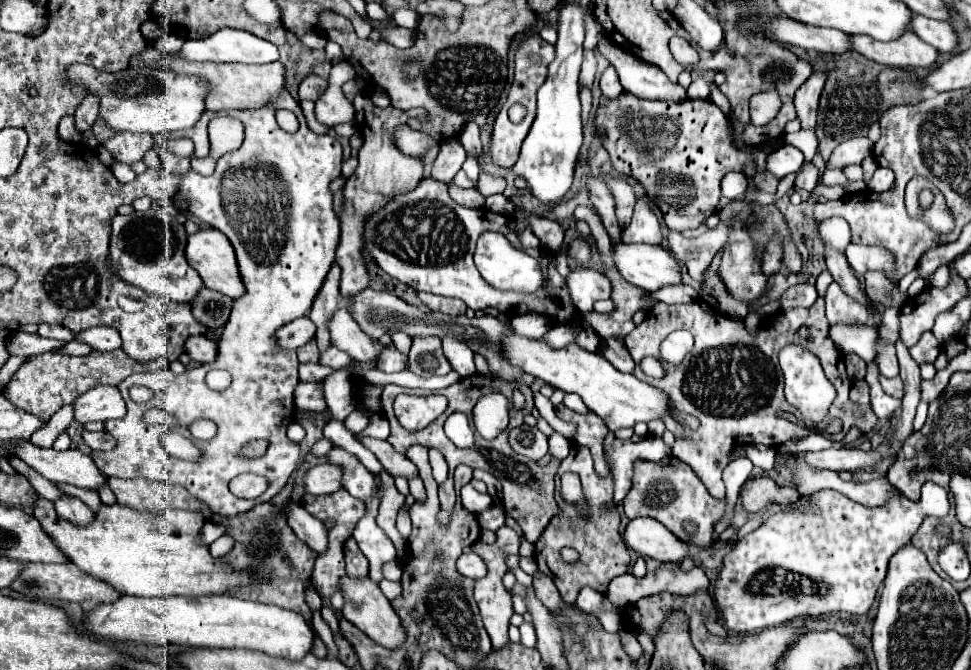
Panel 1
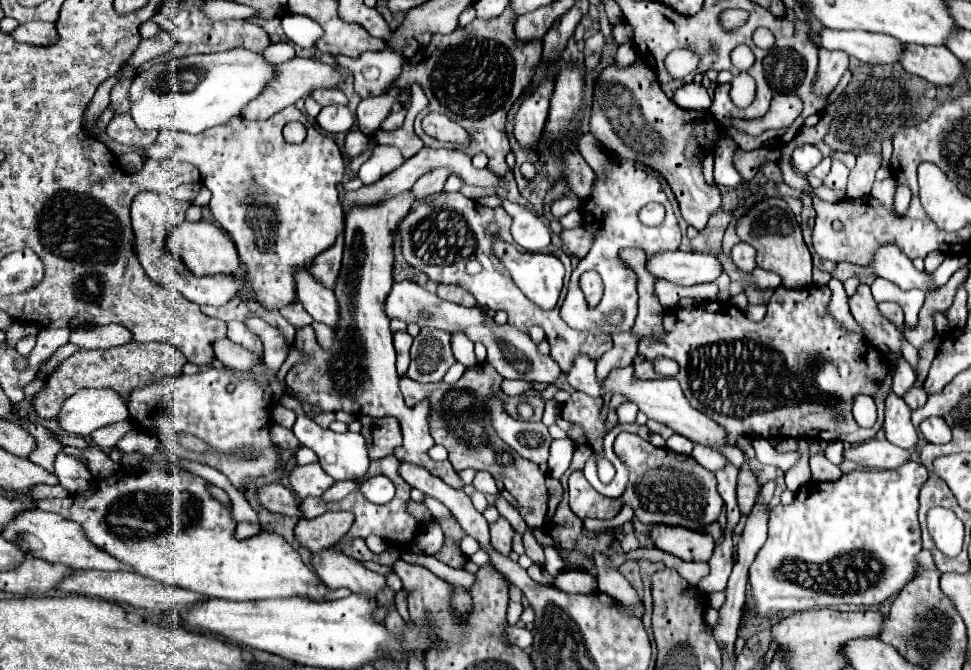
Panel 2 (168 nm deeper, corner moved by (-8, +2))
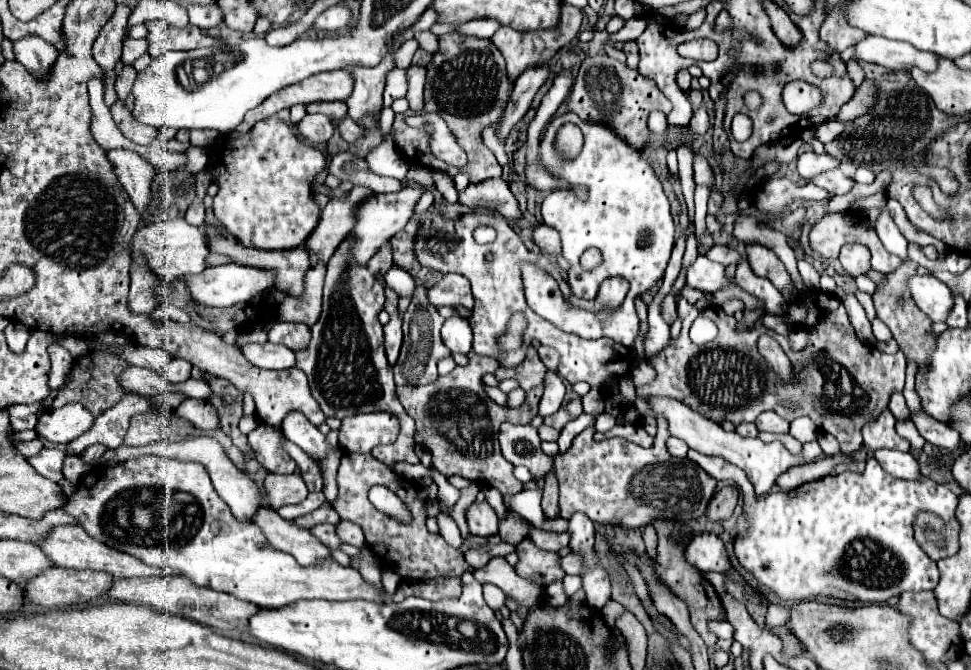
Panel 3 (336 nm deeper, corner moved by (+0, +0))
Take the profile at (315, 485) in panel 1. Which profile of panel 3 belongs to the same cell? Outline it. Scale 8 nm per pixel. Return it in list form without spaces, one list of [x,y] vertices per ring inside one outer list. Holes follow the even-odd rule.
[[[268,474],[264,490],[272,508],[286,504],[300,504],[308,496],[306,482],[300,474]]]

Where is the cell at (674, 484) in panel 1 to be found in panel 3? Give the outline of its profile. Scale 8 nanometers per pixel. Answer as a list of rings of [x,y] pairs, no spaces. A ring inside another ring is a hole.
[[[638,398],[638,411],[643,417],[651,415],[658,423],[654,446],[644,450],[624,438],[608,438],[594,442],[592,432],[578,434],[568,448],[554,460],[560,480],[560,514],[570,518],[574,512],[586,514],[592,522],[622,526],[628,530],[652,524],[654,520],[698,520],[714,496],[716,480],[708,476],[698,464],[680,460],[668,454],[666,419],[646,406],[648,398]]]

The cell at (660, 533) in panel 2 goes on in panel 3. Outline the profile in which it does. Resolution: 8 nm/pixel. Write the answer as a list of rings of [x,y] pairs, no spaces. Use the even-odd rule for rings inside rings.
[[[694,534],[684,550],[686,562],[700,572],[728,572],[730,560],[724,542],[716,534]]]

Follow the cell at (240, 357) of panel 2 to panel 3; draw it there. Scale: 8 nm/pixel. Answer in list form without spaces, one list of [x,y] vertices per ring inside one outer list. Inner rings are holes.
[[[272,342],[246,344],[246,346],[240,346],[240,352],[250,364],[258,368],[284,370],[294,366],[294,352],[282,344],[272,344]]]

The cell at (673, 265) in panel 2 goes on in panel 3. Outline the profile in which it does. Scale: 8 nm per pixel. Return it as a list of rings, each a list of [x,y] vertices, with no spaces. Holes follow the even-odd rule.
[[[704,254],[698,256],[694,264],[686,268],[686,286],[690,288],[702,290],[702,292],[716,292],[728,284],[732,284],[732,280],[724,276],[724,266],[708,260]]]

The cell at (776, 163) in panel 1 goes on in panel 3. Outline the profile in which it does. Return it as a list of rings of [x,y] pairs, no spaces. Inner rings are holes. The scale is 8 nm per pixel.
[[[804,152],[798,156],[796,160],[796,170],[804,180],[814,178],[820,172],[826,172],[830,168],[836,168],[838,160],[834,160],[834,156],[830,154],[816,154],[816,152]]]

